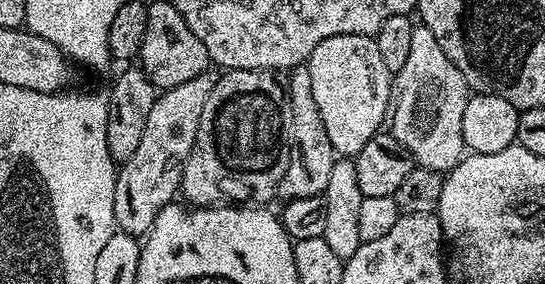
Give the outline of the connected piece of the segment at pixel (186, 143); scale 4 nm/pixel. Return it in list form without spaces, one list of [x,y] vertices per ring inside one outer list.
[[[207,70],[189,82],[155,95],[148,122],[144,122],[140,147],[132,158],[121,161],[118,168],[114,195],[117,231],[127,232],[129,236],[145,237],[156,222],[156,214],[160,214],[160,210],[164,210],[164,206],[168,206],[179,195],[184,162],[188,162],[188,154],[196,138],[196,126],[200,126],[200,114],[204,114],[204,102],[208,102],[208,94],[212,94],[212,86],[216,86],[218,77],[217,71]]]

